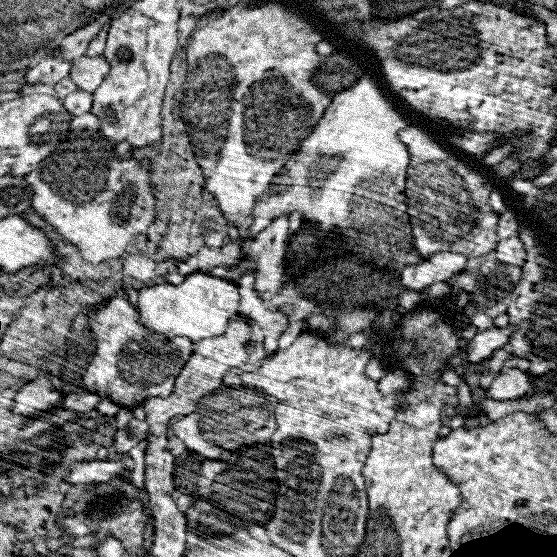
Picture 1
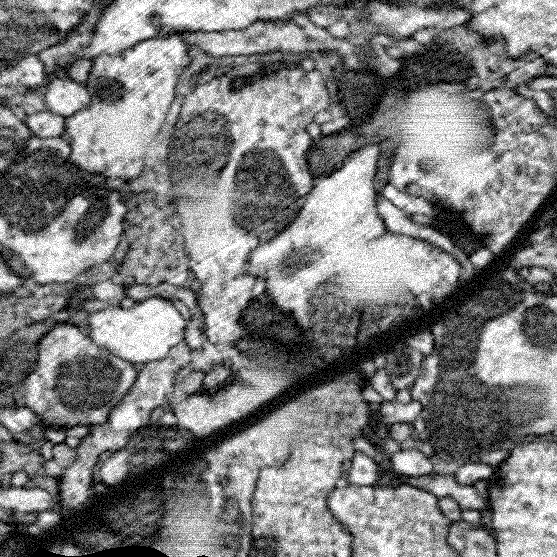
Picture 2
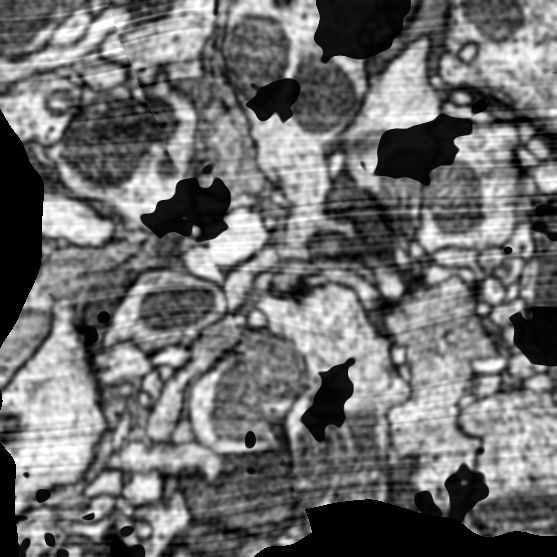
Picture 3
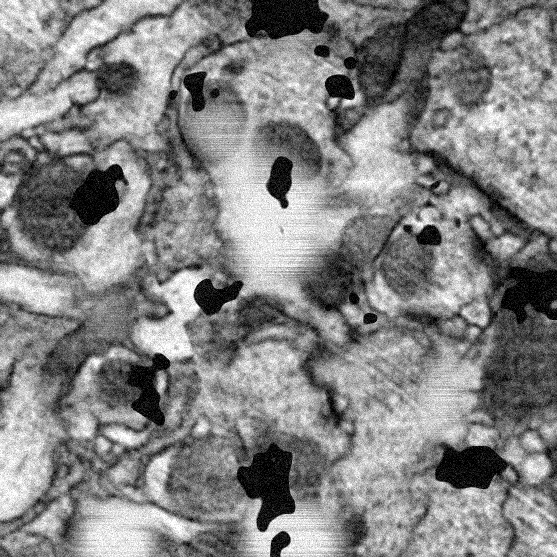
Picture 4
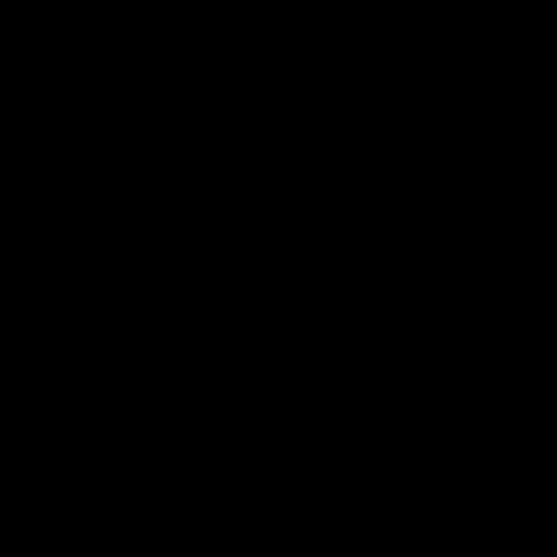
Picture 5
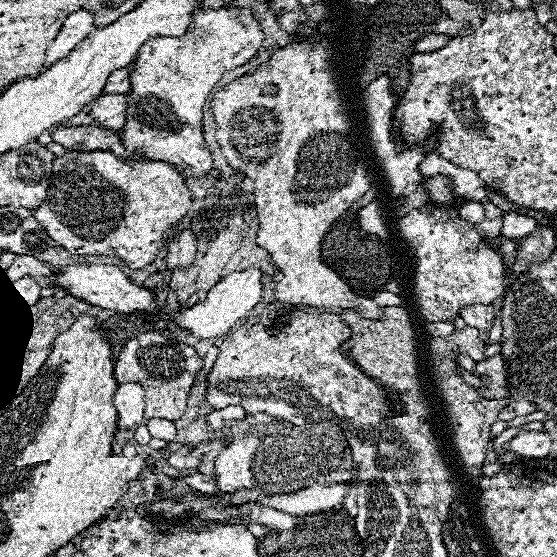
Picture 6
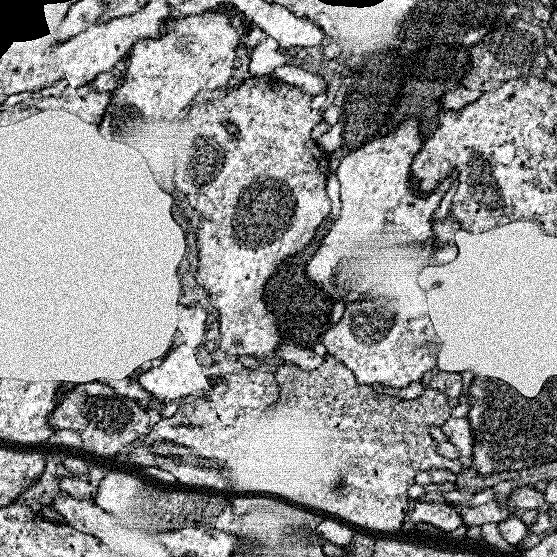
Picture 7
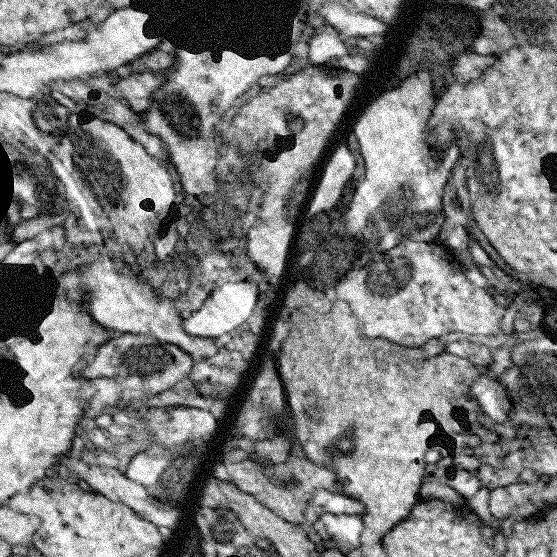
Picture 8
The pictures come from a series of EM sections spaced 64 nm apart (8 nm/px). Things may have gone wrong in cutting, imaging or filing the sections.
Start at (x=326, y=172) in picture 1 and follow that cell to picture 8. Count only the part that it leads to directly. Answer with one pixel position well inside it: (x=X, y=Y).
(x=406, y=190)

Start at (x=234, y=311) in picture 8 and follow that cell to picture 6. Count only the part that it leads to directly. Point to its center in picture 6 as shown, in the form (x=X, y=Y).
(x=235, y=297)

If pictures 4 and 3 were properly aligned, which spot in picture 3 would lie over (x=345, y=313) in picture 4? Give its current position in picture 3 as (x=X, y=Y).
(x=396, y=255)

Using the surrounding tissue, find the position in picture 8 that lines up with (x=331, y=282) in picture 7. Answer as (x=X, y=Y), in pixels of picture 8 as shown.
(x=356, y=239)

